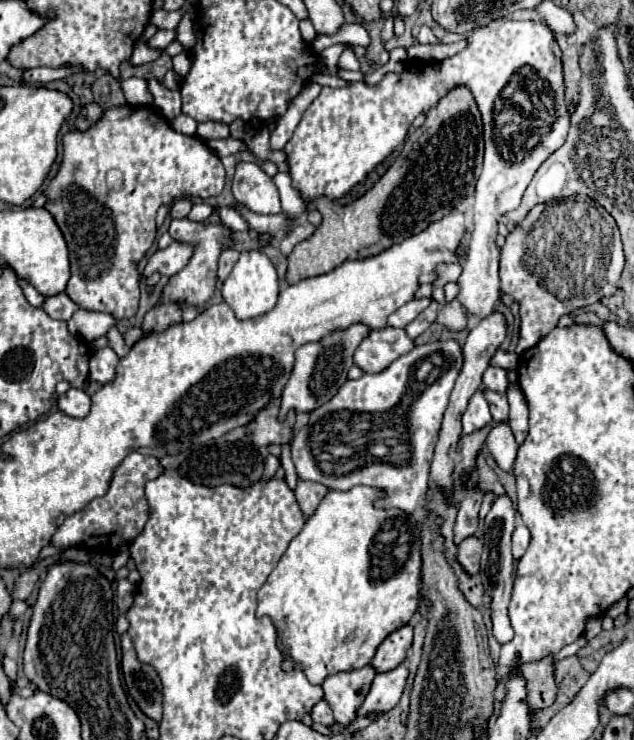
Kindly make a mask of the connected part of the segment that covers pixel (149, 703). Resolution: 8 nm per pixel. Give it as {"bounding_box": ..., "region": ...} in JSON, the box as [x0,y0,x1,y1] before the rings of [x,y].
{"bounding_box":[121,633,161,723],"region":[[[127,633],[121,635],[121,651],[123,651],[121,671],[123,671],[129,695],[135,699],[135,703],[147,717],[159,723],[161,721],[161,681],[157,679],[157,673],[149,665],[137,659],[133,651],[133,643]]]}

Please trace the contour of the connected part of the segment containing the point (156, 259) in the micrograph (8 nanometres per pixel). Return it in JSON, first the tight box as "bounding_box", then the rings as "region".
{"bounding_box":[145,241,195,275],"region":[[[173,241],[167,249],[163,251],[157,251],[147,267],[145,267],[145,275],[151,275],[155,271],[159,271],[161,275],[175,275],[179,273],[187,263],[189,259],[193,257],[193,251],[195,251],[195,245],[193,243],[181,243],[181,241]]]}

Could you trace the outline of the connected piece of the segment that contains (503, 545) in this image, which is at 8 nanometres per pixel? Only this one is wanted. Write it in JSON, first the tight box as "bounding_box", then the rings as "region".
{"bounding_box":[481,495,515,645],"region":[[[507,495],[499,497],[491,511],[485,517],[485,539],[483,539],[483,553],[481,553],[481,581],[491,595],[491,621],[493,621],[493,635],[499,645],[509,643],[513,639],[513,627],[509,623],[507,607],[511,599],[511,587],[513,587],[513,555],[511,555],[511,533],[515,529],[515,511],[511,507],[511,499]]]}

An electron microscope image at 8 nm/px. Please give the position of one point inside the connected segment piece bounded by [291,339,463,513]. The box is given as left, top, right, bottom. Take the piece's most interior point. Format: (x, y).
(353, 439)

